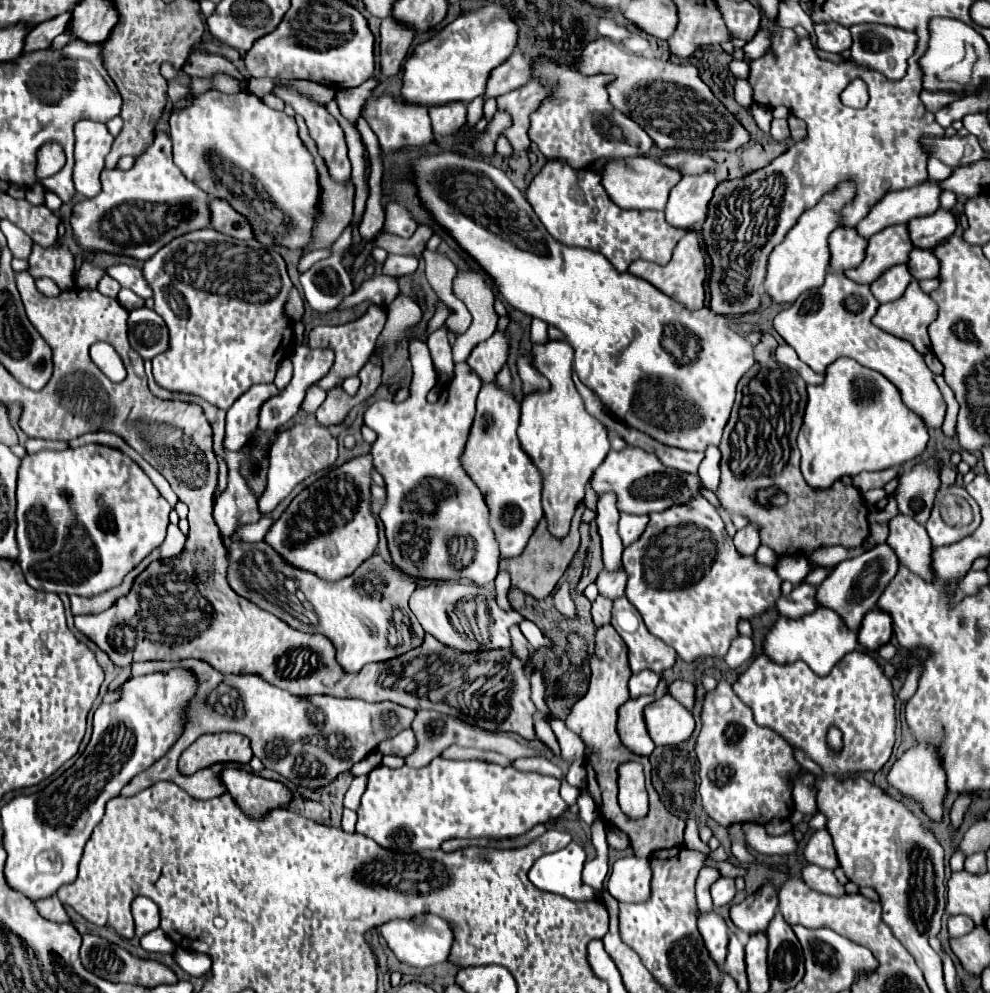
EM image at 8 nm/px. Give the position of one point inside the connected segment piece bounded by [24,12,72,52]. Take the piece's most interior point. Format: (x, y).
(41, 36)

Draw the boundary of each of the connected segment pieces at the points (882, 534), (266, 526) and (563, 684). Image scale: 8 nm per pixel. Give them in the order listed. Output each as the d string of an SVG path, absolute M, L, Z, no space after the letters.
M888 522L884 524L872 524L870 525L870 536L875 540L877 544L885 543L888 534Z
M264 516L260 522L256 524L248 524L248 526L240 526L238 532L232 536L232 540L244 540L244 542L256 542L256 540L264 540L266 530L270 530L270 526L274 524L274 518Z
M516 586L510 588L508 592L508 602L514 610L518 610L524 618L532 620L538 628L542 628L542 632L546 632L546 636L552 640L552 648L542 648L536 654L536 662L538 666L542 666L544 676L546 676L546 704L550 706L552 714L556 718L566 718L570 714L570 708L576 700L580 700L580 696L586 694L586 682L590 676L590 656L594 652L594 632L596 626L592 622L590 616L590 600L584 594L576 594L574 592L574 600L576 600L576 608L578 614L574 620L566 620L554 606L552 606L552 598L544 598L544 600L534 600L530 594L524 594L522 590L518 590Z

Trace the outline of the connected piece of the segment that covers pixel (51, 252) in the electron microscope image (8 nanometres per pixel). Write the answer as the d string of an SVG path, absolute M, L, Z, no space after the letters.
M32 244L32 254L28 258L30 262L30 274L34 278L48 276L52 278L60 290L70 290L74 286L74 256L66 246L50 246L42 248L38 244Z

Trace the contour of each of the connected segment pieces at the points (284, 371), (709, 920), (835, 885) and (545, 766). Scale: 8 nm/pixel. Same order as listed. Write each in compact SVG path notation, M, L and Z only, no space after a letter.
M282 360L278 366L278 374L276 374L274 384L278 388L284 388L290 380L292 380L292 360Z
M708 912L698 918L698 928L714 962L724 964L726 954L728 954L728 940L732 934L728 920L720 916L718 912Z
M802 862L802 876L804 876L804 882L820 894L828 894L828 896L846 894L844 886L836 880L836 876L830 870L824 870L820 866L812 866L808 862Z
M518 758L514 762L514 768L518 770L528 770L528 772L538 772L538 774L550 774L558 780L562 780L562 770L554 762L546 758Z

